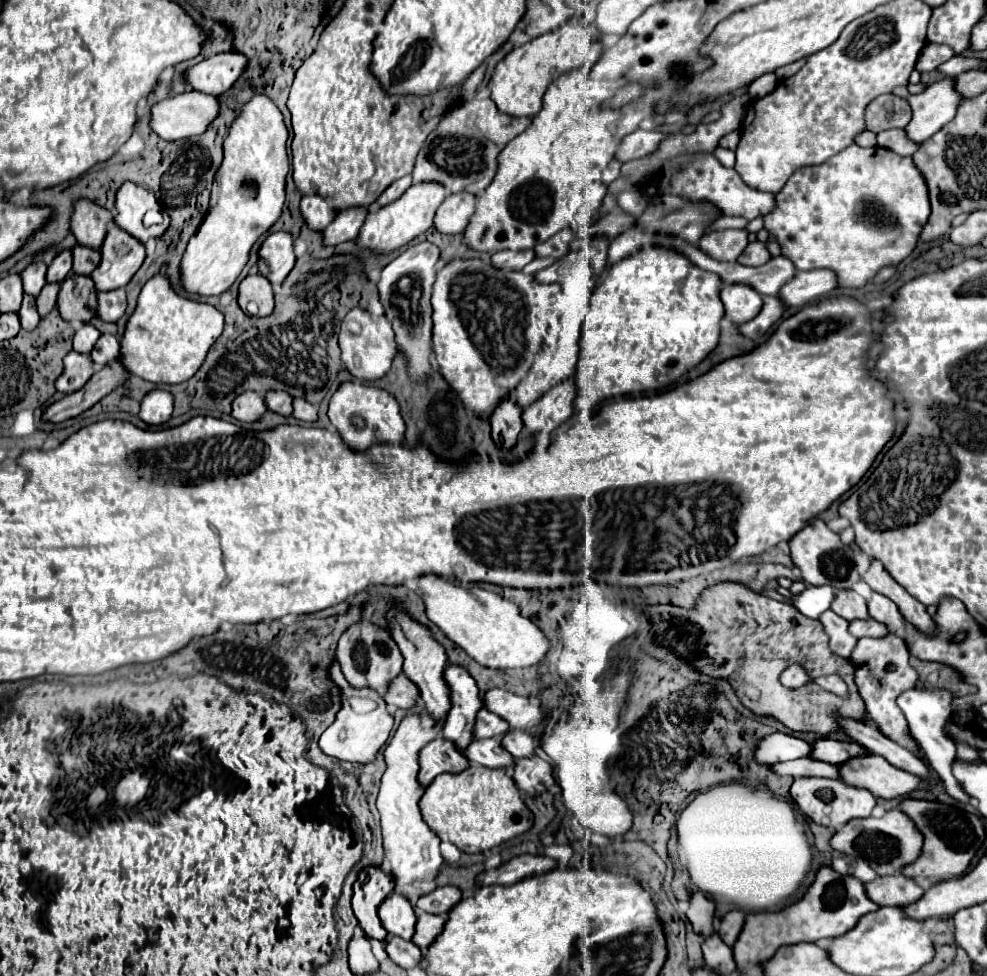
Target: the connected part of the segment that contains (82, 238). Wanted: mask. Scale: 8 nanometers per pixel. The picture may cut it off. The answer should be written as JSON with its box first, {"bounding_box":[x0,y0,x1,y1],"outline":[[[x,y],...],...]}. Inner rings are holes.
{"bounding_box":[71,199,113,249],"outline":[[[81,199],[75,203],[75,213],[71,217],[71,231],[79,245],[91,247],[91,249],[101,249],[105,241],[105,233],[109,225],[113,223],[113,213],[87,201]]]}

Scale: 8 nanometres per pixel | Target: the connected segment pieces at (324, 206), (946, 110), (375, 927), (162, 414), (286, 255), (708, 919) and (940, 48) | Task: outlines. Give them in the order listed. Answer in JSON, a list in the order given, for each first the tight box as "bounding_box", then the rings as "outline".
[{"bounding_box":[301,195,337,229],"outline":[[[305,195],[301,199],[301,213],[311,229],[325,229],[337,217],[337,209],[333,209],[325,197],[317,195]]]},{"bounding_box":[893,77,963,143],"outline":[[[951,77],[931,83],[921,95],[911,95],[905,87],[897,87],[893,93],[905,97],[913,109],[913,119],[905,131],[909,139],[917,143],[923,143],[943,125],[947,125],[963,101],[963,95],[957,91],[955,79]]]},{"bounding_box":[353,867,393,943],"outline":[[[379,867],[363,869],[359,873],[359,881],[353,885],[353,913],[369,939],[379,939],[385,943],[387,931],[381,925],[377,909],[387,895],[391,895],[393,887],[393,877],[385,875]]]},{"bounding_box":[139,389,173,425],"outline":[[[153,389],[145,395],[139,417],[147,425],[159,425],[171,417],[171,411],[173,411],[173,395],[165,389]]]},{"bounding_box":[259,231,297,287],"outline":[[[277,231],[267,237],[267,241],[259,249],[259,273],[271,281],[271,285],[279,287],[287,273],[293,269],[297,257],[293,251],[293,235],[287,231]]]},{"bounding_box":[687,891,715,937],"outline":[[[695,891],[691,897],[691,907],[687,911],[687,917],[693,925],[693,931],[703,937],[713,935],[713,915],[715,915],[715,903],[707,899],[701,891]]]},{"bounding_box":[917,43,953,73],"outline":[[[927,43],[925,49],[921,51],[921,57],[917,61],[917,71],[919,73],[929,73],[935,71],[941,63],[945,63],[953,51],[947,45],[937,45],[937,43]]]}]

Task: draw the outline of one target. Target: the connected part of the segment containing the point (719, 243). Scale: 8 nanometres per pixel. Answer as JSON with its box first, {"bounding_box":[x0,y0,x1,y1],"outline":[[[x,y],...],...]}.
{"bounding_box":[699,229,749,261],"outline":[[[747,229],[711,231],[699,239],[699,247],[711,257],[721,259],[721,261],[735,261],[747,243],[749,243]]]}

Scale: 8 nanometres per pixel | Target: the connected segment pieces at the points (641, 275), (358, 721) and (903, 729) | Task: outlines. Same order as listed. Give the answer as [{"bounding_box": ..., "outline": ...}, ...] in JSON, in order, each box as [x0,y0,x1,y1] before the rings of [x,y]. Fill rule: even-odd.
[{"bounding_box":[575,245,725,411],"outline":[[[659,245],[645,247],[641,253],[609,267],[607,279],[591,295],[591,307],[581,331],[581,357],[575,373],[579,387],[577,411],[595,407],[601,397],[661,389],[697,365],[719,341],[719,321],[725,313],[719,299],[721,287],[715,273],[705,273],[679,251]]]},{"bounding_box":[319,663,393,765],"outline":[[[333,663],[329,673],[331,673],[331,679],[343,689],[343,707],[337,713],[335,723],[321,735],[319,747],[325,755],[331,755],[335,759],[359,763],[359,765],[371,765],[375,763],[377,753],[381,753],[389,741],[393,717],[387,713],[385,701],[381,699],[379,693],[371,689],[351,689],[337,663]]]},{"bounding_box":[851,633,923,757],"outline":[[[887,633],[885,637],[863,637],[857,641],[857,647],[851,655],[851,661],[855,665],[855,681],[859,687],[861,697],[865,697],[867,703],[867,711],[869,717],[873,721],[873,725],[891,741],[897,741],[897,745],[905,745],[905,749],[909,749],[911,753],[915,753],[917,757],[923,757],[919,745],[913,741],[905,715],[901,713],[901,709],[897,707],[897,697],[901,695],[901,691],[905,689],[913,689],[917,687],[917,669],[913,669],[909,663],[909,651],[905,647],[905,641],[901,641],[897,635]],[[887,663],[893,663],[897,669],[895,671],[887,671]]]}]

